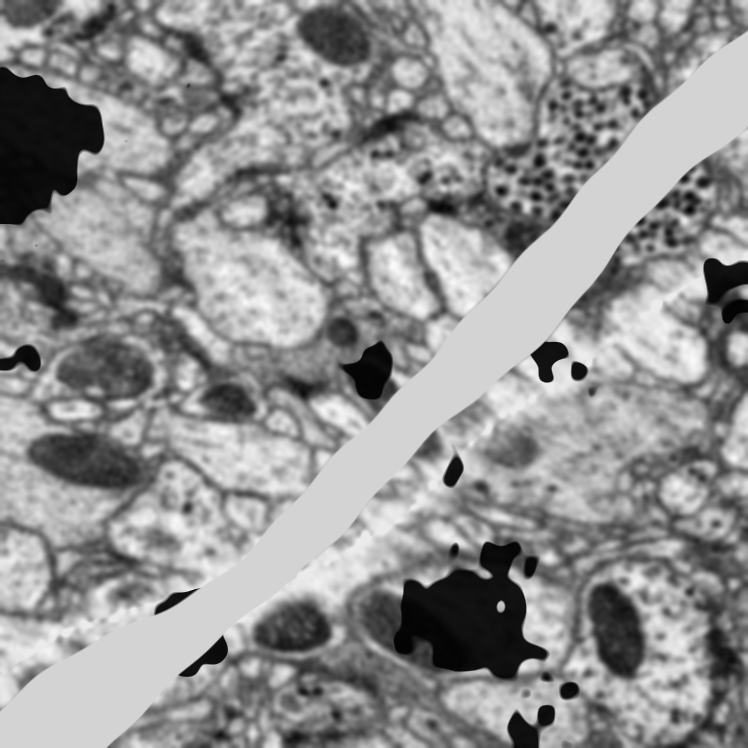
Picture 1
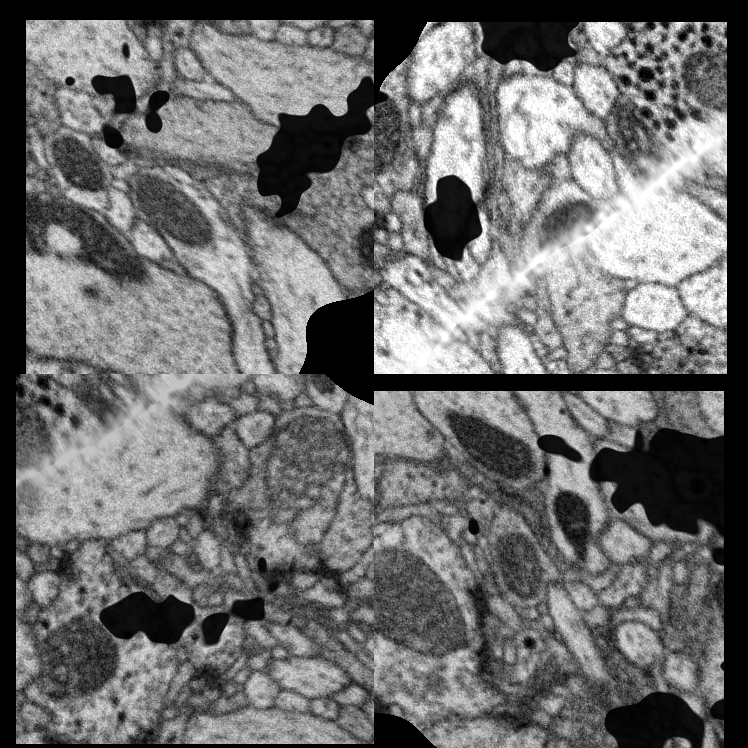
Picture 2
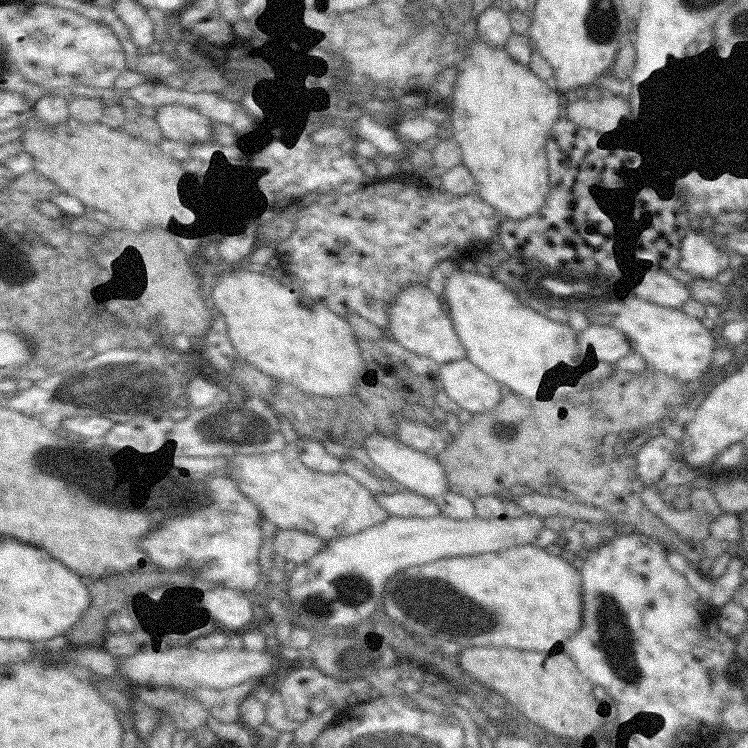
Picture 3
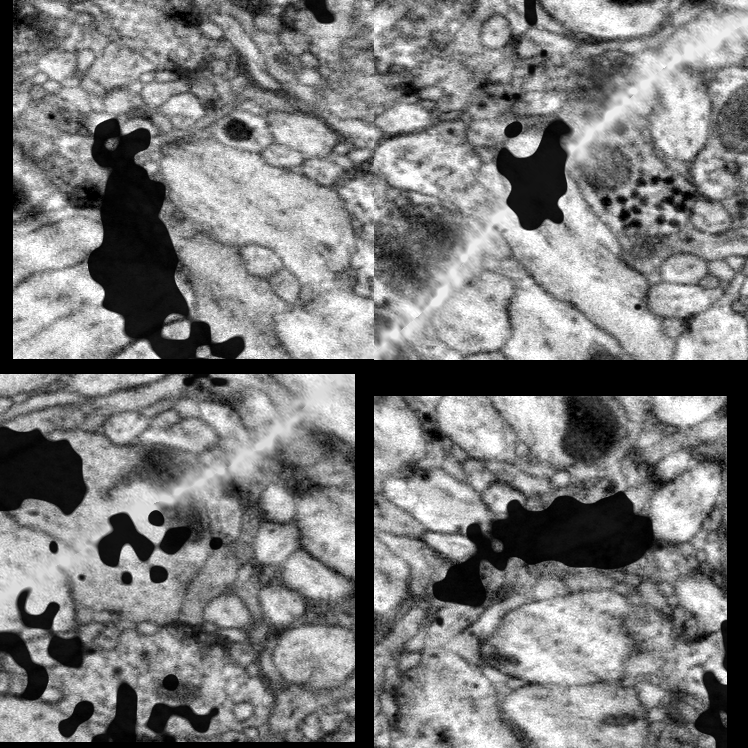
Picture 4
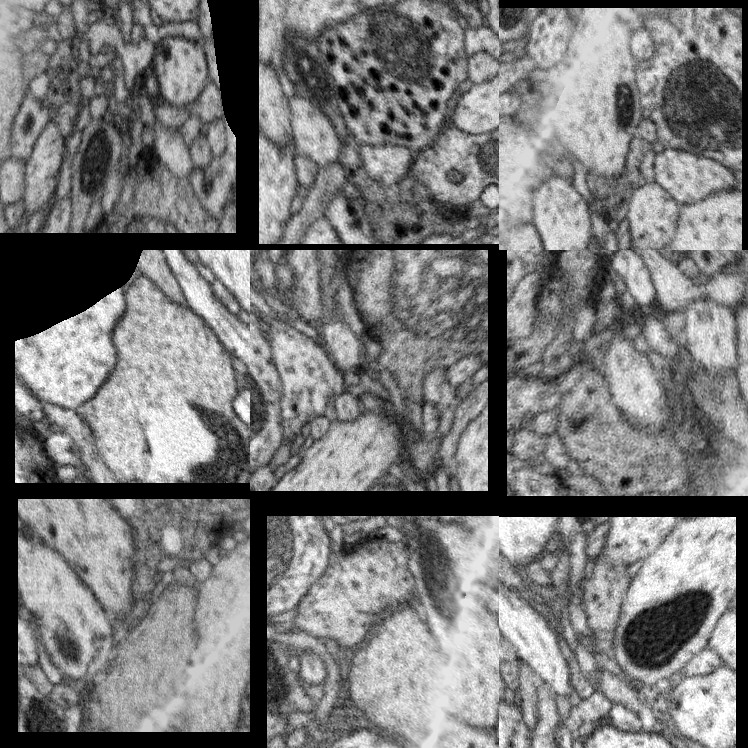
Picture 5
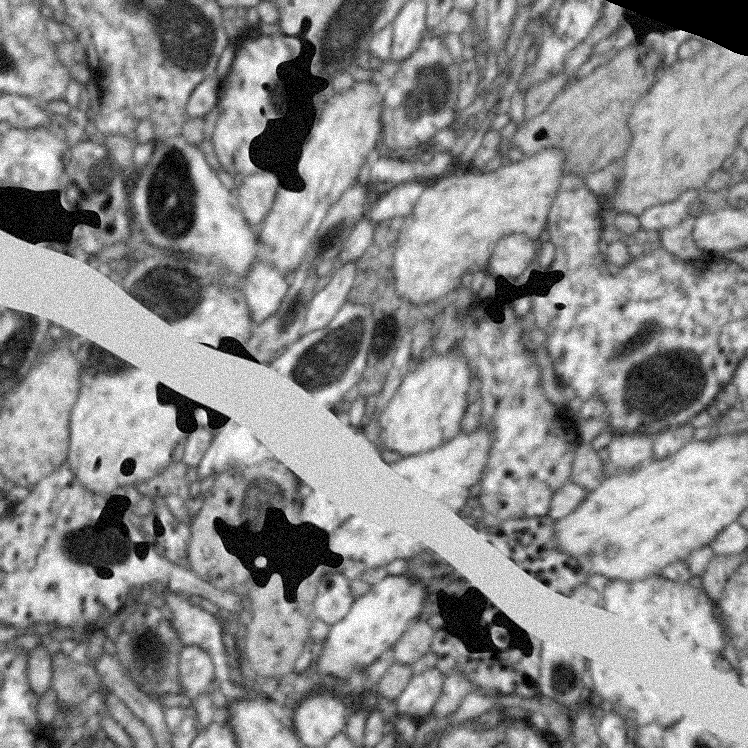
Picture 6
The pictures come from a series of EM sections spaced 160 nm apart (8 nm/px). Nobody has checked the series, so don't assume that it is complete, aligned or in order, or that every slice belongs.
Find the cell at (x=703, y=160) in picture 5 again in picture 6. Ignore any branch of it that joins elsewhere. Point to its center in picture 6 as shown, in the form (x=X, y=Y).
(x=432, y=403)

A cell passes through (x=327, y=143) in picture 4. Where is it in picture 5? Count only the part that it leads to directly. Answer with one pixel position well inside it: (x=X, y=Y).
(x=43, y=167)

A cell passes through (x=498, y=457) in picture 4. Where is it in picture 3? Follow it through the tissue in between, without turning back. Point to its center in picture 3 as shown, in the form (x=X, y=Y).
(x=472, y=390)

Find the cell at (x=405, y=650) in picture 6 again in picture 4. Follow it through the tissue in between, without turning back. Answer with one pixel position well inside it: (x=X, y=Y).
(x=690, y=269)

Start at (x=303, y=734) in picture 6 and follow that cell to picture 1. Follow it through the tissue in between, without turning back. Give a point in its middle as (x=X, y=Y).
(x=738, y=348)

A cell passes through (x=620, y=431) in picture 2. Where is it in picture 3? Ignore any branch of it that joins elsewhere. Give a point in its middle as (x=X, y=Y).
(x=354, y=469)

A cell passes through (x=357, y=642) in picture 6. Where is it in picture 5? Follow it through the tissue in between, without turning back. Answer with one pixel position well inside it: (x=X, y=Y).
(x=714, y=709)

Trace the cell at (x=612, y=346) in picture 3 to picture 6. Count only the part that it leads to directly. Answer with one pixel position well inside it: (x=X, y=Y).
(x=333, y=603)

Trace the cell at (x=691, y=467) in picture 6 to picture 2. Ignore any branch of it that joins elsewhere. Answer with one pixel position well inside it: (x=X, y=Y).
(x=155, y=469)

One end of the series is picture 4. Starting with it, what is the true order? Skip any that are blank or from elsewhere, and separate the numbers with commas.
4, 5, 2, 3, 1, 6

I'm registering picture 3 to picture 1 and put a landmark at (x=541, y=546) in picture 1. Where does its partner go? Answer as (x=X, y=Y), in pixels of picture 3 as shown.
(x=528, y=524)

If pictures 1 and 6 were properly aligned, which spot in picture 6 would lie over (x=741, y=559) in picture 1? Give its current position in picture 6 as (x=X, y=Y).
(x=122, y=683)

